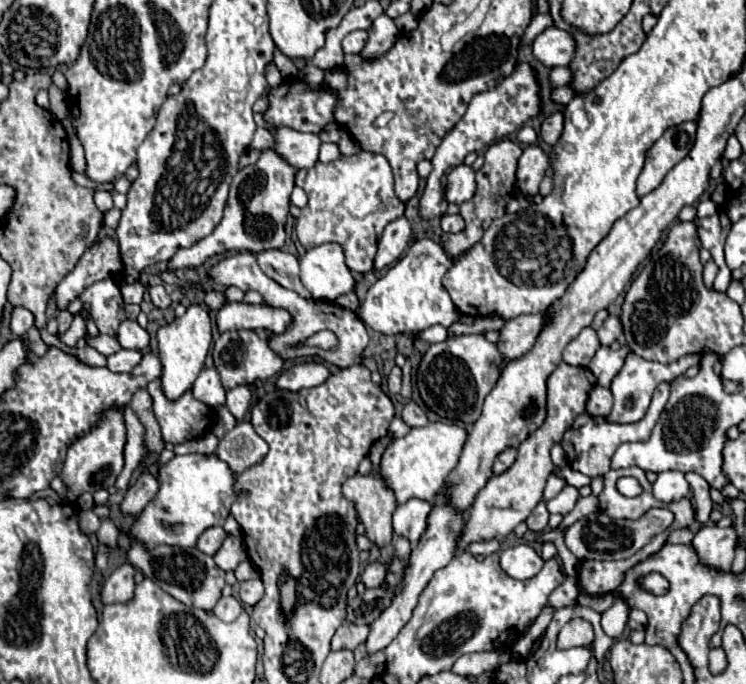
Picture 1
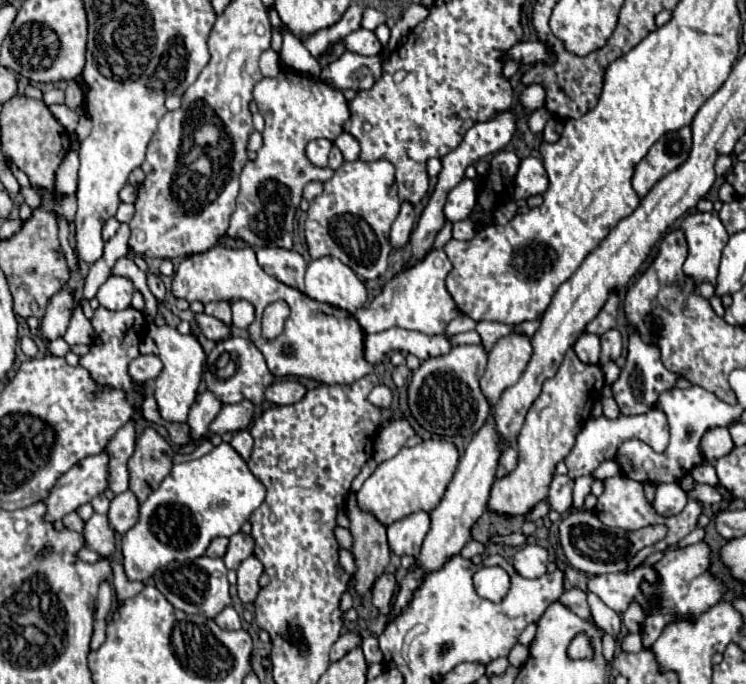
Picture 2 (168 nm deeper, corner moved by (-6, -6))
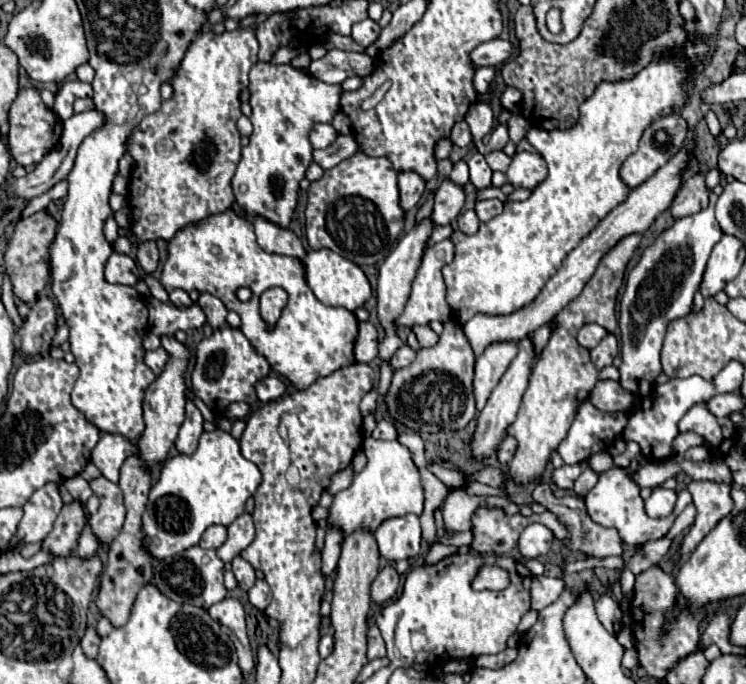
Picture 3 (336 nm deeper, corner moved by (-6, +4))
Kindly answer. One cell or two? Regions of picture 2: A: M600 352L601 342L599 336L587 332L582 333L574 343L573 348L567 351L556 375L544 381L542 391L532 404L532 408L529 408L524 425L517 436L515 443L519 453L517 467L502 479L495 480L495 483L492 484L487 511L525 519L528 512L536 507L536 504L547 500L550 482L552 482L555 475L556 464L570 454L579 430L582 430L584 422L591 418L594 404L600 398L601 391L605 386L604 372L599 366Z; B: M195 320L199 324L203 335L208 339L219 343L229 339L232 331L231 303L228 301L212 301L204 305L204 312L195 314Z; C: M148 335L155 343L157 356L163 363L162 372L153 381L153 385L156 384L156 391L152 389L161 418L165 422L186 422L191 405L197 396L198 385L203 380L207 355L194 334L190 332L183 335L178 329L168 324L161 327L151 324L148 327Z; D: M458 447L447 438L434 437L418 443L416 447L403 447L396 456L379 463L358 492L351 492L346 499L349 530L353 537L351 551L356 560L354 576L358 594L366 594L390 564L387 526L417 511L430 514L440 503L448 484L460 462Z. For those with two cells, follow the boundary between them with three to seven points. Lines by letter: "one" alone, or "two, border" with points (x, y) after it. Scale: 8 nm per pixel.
A: two, border (573, 348), (574, 354), (582, 362), (598, 364)
B: two, border (203, 312), (217, 318), (230, 324)
C: one
D: two, border (356, 492), (357, 504), (362, 509), (369, 510), (386, 526)

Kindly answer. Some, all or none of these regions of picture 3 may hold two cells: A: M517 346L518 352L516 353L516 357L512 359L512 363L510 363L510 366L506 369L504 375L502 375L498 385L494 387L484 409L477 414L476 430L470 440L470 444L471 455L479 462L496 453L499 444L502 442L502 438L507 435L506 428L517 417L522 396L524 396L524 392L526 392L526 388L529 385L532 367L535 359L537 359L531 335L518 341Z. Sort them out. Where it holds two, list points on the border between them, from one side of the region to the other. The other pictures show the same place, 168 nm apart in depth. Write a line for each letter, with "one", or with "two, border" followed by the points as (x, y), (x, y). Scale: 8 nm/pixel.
A: one

